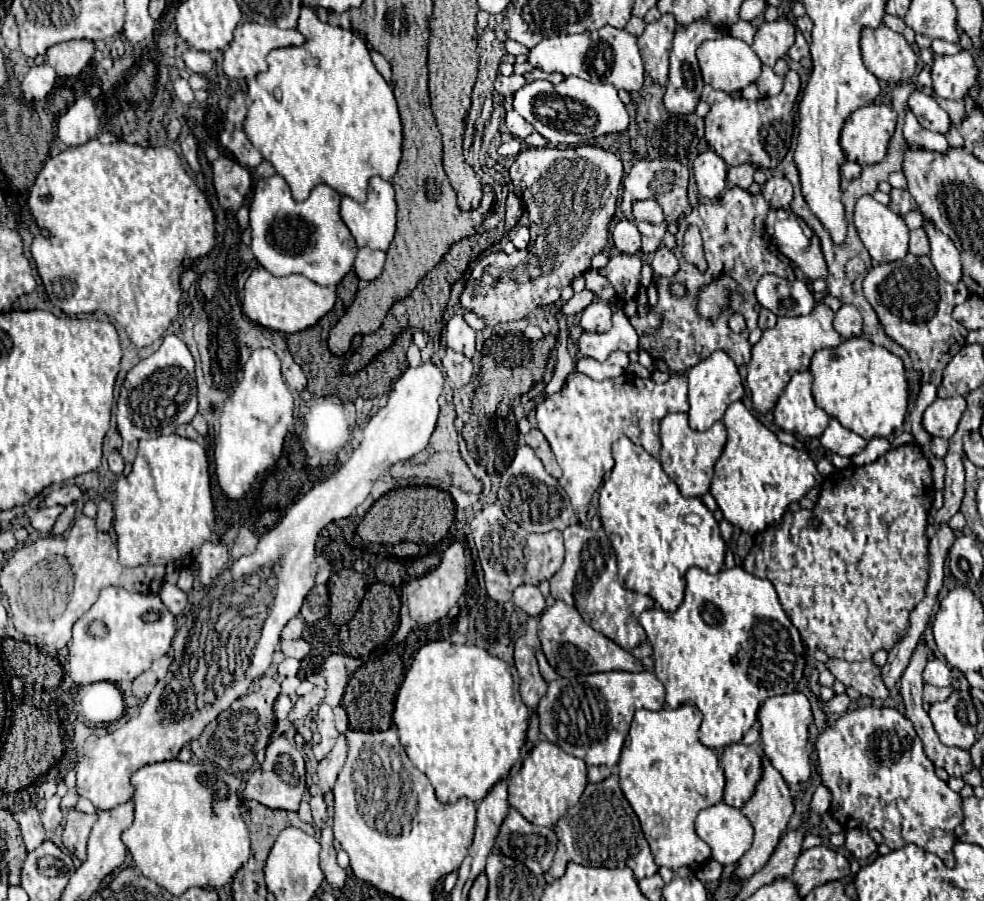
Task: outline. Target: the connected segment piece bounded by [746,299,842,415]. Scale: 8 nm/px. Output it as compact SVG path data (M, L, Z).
M818 299L812 313L804 317L778 317L776 327L764 329L760 341L752 347L752 361L748 363L746 377L746 383L752 391L752 405L758 415L766 415L774 409L774 403L778 401L790 377L798 371L806 371L816 351L824 347L838 347L842 343L842 337L832 327L832 319L832 309Z

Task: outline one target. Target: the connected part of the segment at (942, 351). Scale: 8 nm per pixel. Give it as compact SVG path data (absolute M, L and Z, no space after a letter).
M908 253L900 261L872 267L864 277L862 287L866 301L872 305L880 325L884 327L884 333L908 351L914 371L922 373L922 383L940 387L942 373L952 359L952 343L954 351L958 351L966 341L966 329L950 317L954 305L968 297L966 285L944 281L936 273L930 257Z

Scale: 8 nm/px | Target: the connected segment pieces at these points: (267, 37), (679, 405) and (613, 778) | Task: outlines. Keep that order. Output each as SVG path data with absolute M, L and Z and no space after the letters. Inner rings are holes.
M248 21L248 23L242 23L236 27L234 39L232 39L228 51L224 53L222 69L232 79L250 79L250 77L256 77L258 73L266 71L266 55L272 49L294 47L294 45L302 45L302 43L306 43L306 37L298 29L278 29L274 25L260 25L260 23Z
M576 371L566 379L566 385L564 385L564 389L560 393L550 395L542 403L536 405L538 429L548 439L548 443L550 443L554 455L556 455L556 461L564 471L562 477L560 477L560 485L568 493L580 525L586 523L586 511L588 511L588 505L590 505L590 499L592 499L594 491L602 485L604 475L608 475L612 471L612 467L614 467L614 459L610 455L612 443L620 435L625 434L633 443L642 446L648 451L650 455L659 457L660 437L658 437L658 423L666 413L688 412L687 394L687 378L682 373L680 375L670 375L670 379L666 383L654 383L652 379L640 379L636 375L620 375L616 379L592 381L588 375Z
M612 773L602 783L588 783L580 801L568 809L568 813L556 823L554 833L558 837L558 851L554 855L554 863L550 867L552 877L560 877L560 853L562 849L568 855L568 861L588 867L630 867L636 879L652 877L658 867L650 853L650 847L642 835L640 823L636 813L632 811L630 803L626 801L624 793L618 785L618 775Z

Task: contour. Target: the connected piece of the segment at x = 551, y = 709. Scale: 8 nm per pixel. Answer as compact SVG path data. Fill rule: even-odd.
M610 671L556 679L548 685L548 693L536 711L540 733L544 733L550 743L584 759L588 765L614 767L620 759L632 715L640 707L650 711L664 707L664 685L650 671Z

